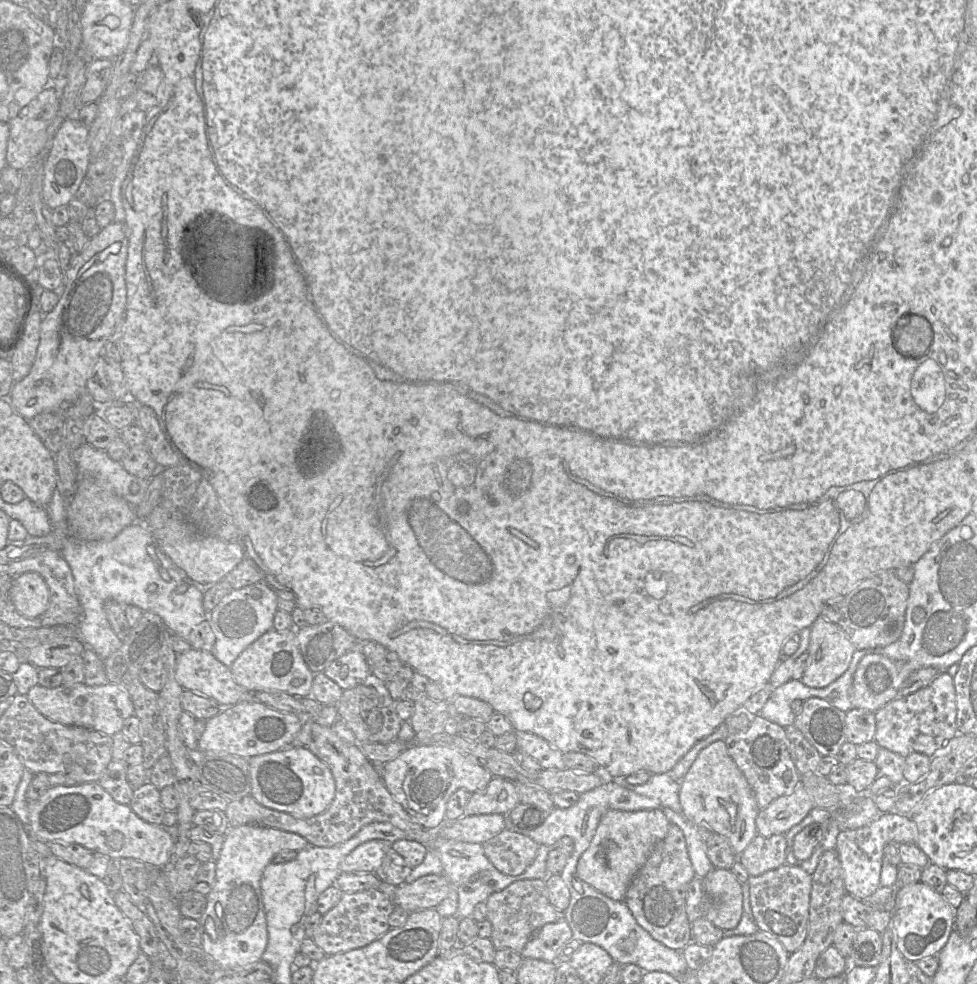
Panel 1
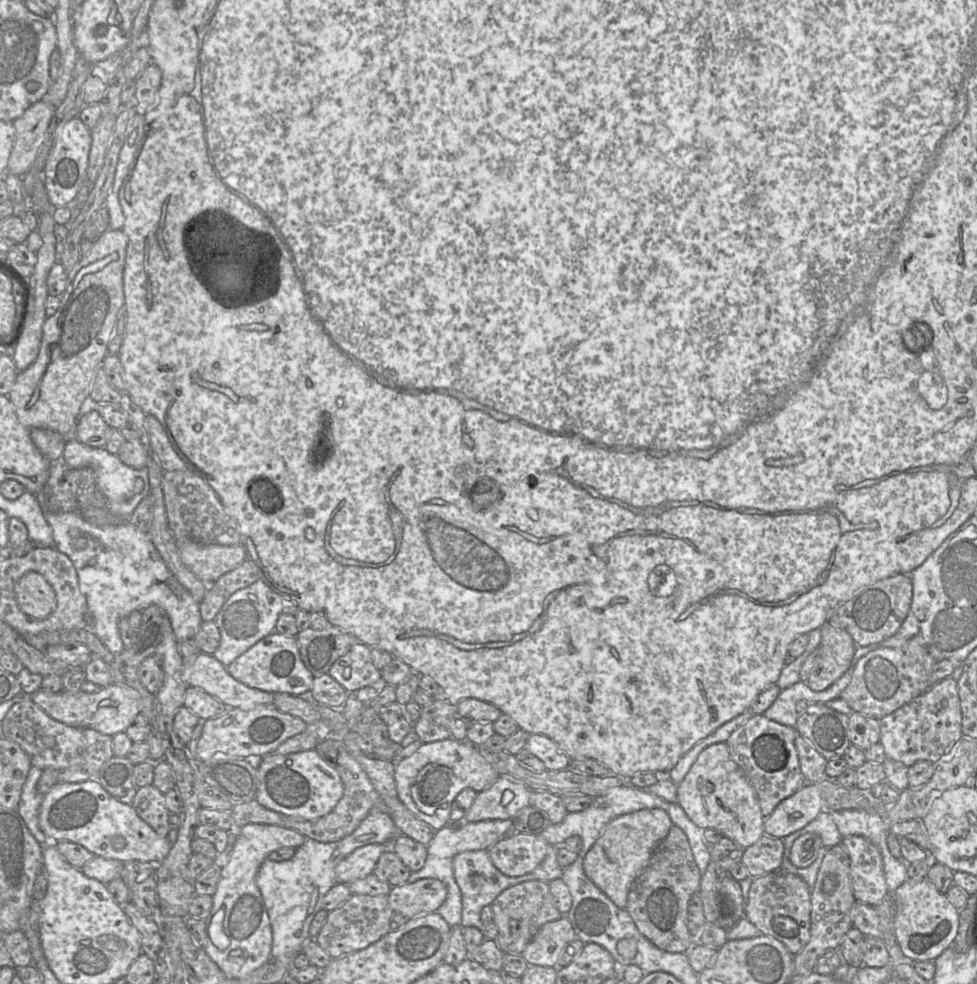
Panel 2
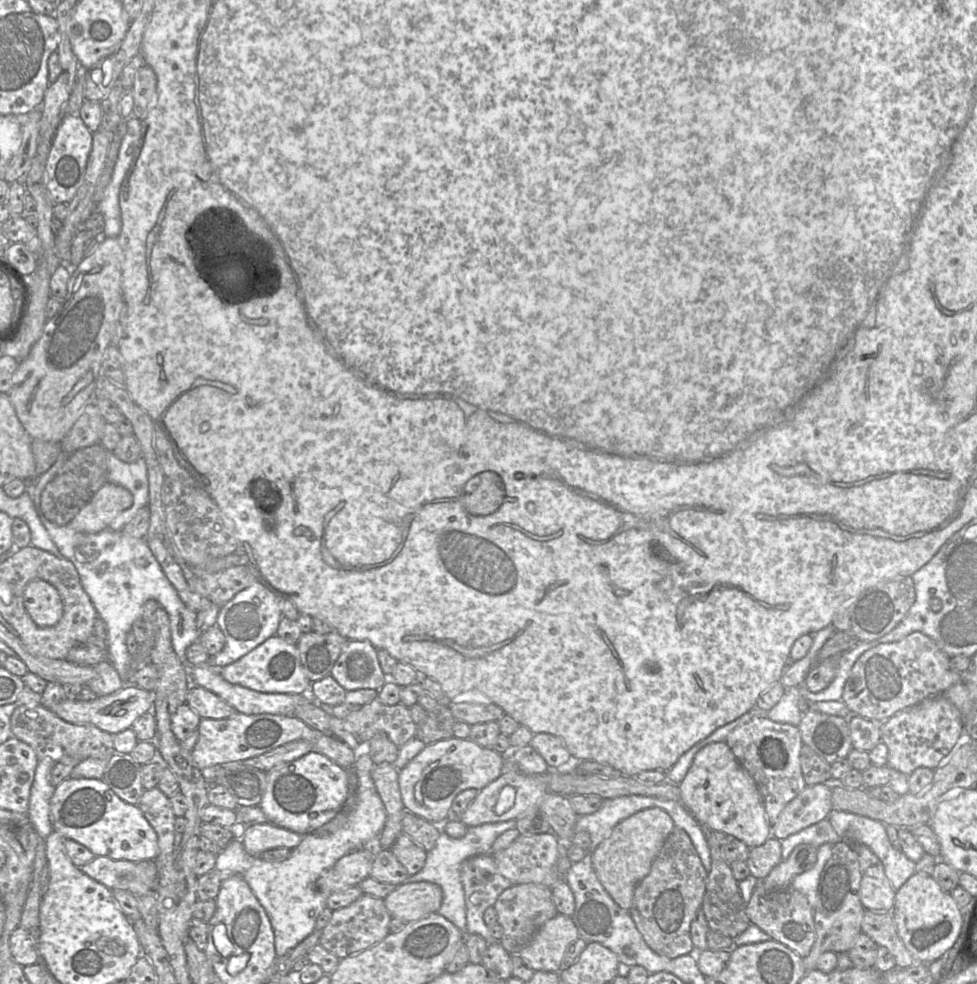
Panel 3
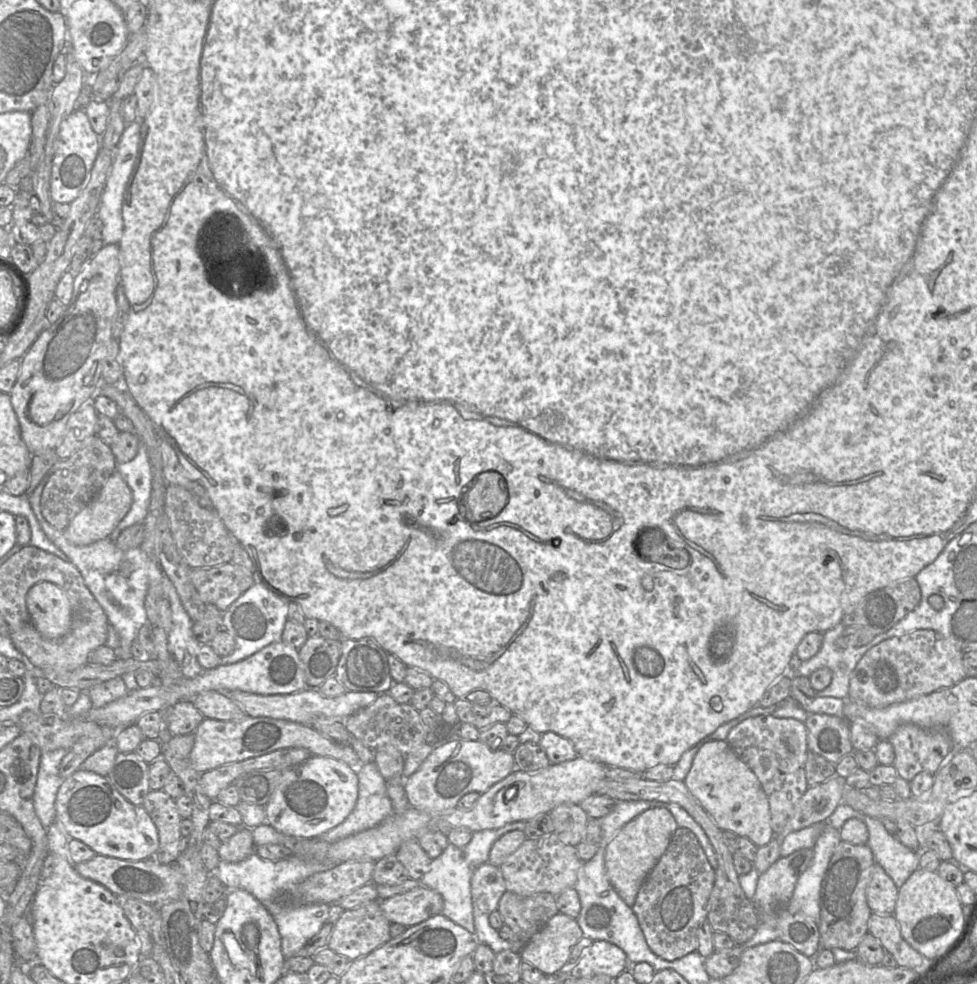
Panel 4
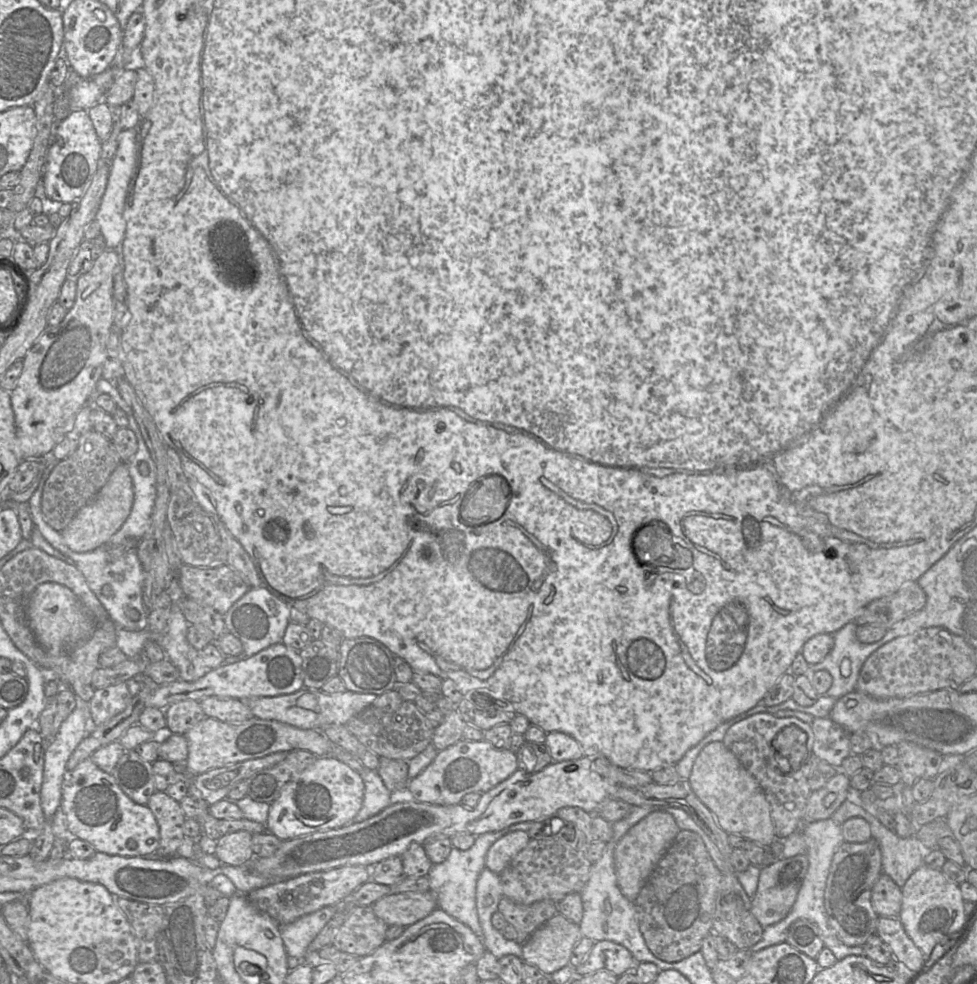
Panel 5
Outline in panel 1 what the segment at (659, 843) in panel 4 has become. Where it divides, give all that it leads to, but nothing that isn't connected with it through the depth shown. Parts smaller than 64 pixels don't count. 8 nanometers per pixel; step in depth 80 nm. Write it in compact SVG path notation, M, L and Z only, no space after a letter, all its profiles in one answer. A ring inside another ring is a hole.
M609 810L600 819L589 847L581 855L577 876L615 901L624 901L627 889L654 846L667 834L670 822L659 810Z

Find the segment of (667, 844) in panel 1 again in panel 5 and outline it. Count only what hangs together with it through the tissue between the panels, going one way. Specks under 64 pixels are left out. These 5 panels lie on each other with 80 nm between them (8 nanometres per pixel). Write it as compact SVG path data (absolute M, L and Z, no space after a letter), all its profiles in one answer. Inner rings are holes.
M680 830L634 902L639 929L655 957L678 962L701 950L703 939L714 933L713 917L721 880L722 872L699 834Z

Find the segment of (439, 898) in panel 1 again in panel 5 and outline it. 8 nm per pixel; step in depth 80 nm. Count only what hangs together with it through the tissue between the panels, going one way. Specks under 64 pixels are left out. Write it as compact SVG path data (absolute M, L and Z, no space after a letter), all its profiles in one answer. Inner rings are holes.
M431 891L390 894L372 905L375 915L387 926L405 928L427 917L437 907Z

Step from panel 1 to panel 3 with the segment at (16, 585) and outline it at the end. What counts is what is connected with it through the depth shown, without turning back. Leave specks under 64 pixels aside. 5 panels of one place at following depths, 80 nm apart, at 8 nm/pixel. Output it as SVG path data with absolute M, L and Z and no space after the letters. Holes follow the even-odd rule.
M34 579L26 585L24 606L32 620L41 627L56 625L63 615L63 603L58 590L41 579Z

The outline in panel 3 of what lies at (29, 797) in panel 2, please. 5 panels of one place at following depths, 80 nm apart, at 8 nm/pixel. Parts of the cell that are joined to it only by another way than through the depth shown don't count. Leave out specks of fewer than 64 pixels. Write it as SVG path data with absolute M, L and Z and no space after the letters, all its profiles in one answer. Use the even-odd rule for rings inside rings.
M43 758L36 767L31 787L27 816L37 834L44 840L52 833L50 801L55 788L51 784L51 771L57 762Z

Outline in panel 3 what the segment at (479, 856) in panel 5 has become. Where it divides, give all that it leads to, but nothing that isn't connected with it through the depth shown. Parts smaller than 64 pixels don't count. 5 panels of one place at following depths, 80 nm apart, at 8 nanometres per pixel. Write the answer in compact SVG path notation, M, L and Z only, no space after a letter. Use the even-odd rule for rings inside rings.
M516 820L486 823L479 826L467 827L465 836L460 839L451 838L445 831L442 831L434 848L427 852L426 863L422 870L415 875L408 876L406 882L428 881L441 886L443 900L438 913L466 934L466 903L464 888L461 882L461 865L464 860L470 857L489 854L494 841L505 831L514 828L516 828Z

